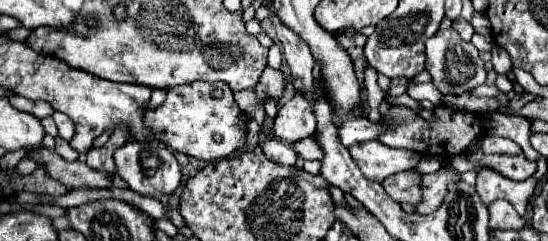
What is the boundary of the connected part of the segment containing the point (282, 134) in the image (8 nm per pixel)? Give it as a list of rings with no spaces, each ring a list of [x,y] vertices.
[[[296,93],[284,107],[280,107],[278,117],[274,119],[276,137],[288,143],[310,137],[314,129],[314,113],[310,113],[310,101],[306,101],[302,93]]]

